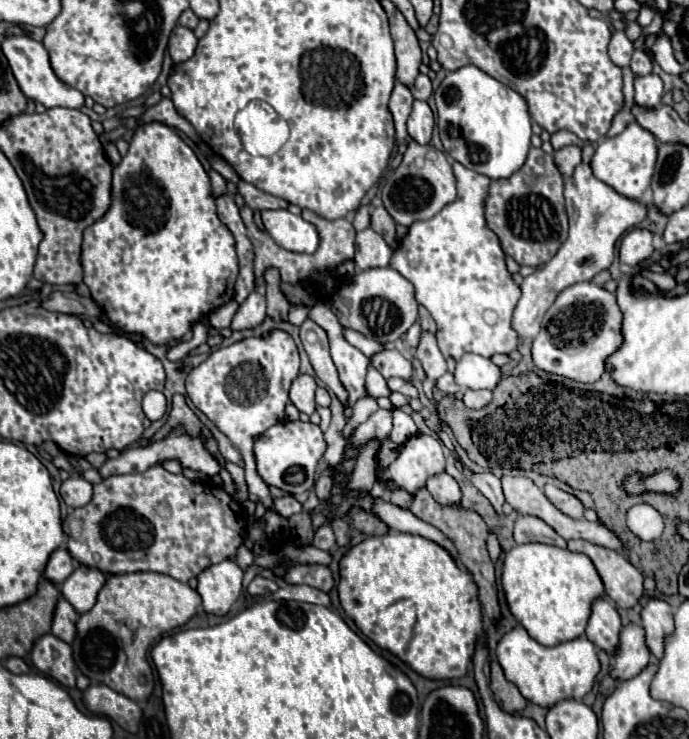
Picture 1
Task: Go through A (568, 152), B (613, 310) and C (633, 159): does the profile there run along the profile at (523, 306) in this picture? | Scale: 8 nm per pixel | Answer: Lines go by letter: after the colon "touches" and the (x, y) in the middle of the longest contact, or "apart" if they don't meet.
A: touches (574, 170)
B: touches (553, 302)
C: touches (611, 186)

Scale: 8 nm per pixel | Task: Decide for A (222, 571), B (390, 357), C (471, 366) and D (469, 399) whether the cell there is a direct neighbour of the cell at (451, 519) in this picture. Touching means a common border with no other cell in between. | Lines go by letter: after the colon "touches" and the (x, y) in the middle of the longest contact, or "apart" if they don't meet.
A: apart
B: apart
C: apart
D: apart

